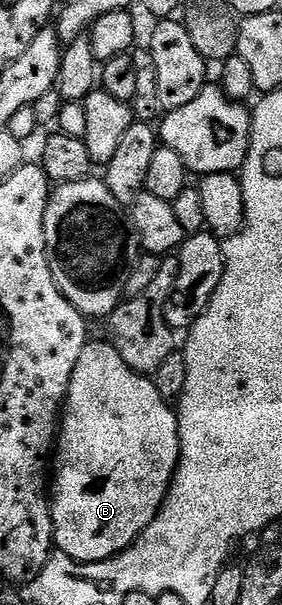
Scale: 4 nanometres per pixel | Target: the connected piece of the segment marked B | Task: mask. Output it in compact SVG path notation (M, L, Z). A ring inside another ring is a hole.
M92 340L81 351L81 359L77 359L77 367L73 367L73 375L67 388L67 399L61 410L61 424L57 429L57 452L53 457L53 492L49 497L51 522L55 528L54 548L60 553L69 555L75 561L104 561L125 552L158 515L159 508L167 498L177 466L179 466L179 418L176 410L165 398L161 397L160 391L150 376L132 371L129 363L125 363L125 359L121 359L119 352L106 340Z

